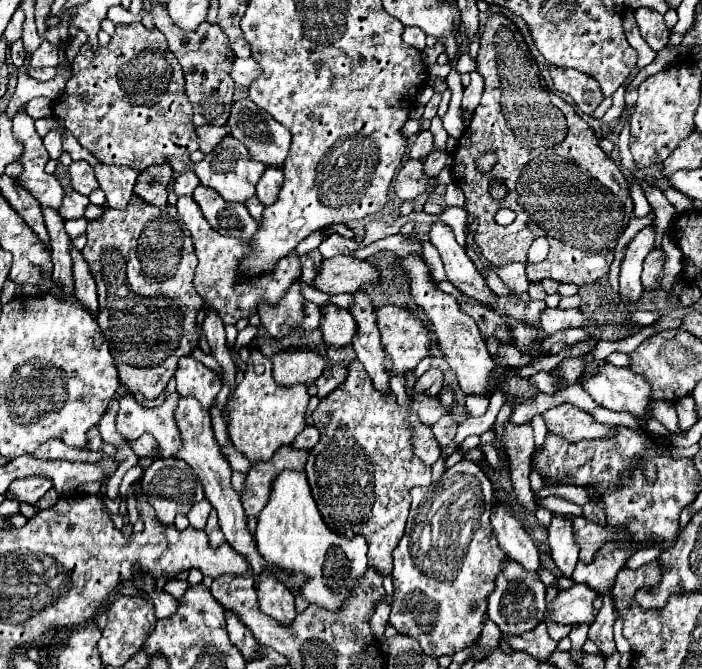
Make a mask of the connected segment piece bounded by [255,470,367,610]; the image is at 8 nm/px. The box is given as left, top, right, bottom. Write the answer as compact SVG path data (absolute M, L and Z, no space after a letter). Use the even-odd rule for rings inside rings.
M281 472L273 482L271 498L257 520L255 542L261 556L275 568L281 568L281 572L303 574L307 578L297 596L305 598L309 604L321 604L329 610L341 608L341 604L353 596L357 580L361 580L361 576L367 572L365 538L359 534L345 536L341 532L333 532L325 524L311 496L305 472Z

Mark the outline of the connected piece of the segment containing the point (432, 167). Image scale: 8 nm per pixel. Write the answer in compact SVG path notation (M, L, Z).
M435 148L427 156L427 160L425 160L425 172L427 172L427 176L437 176L445 168L445 160L447 160L447 150Z

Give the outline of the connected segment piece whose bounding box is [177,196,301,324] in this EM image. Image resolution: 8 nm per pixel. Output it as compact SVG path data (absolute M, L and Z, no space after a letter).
M181 196L177 200L177 212L185 222L187 230L191 232L195 254L199 258L199 264L195 270L195 290L207 304L213 304L213 310L221 316L225 324L235 324L241 318L249 318L251 314L257 312L257 306L261 300L275 302L289 288L289 284L301 276L301 262L299 262L299 256L293 252L291 256L281 258L277 262L277 268L273 268L269 276L257 276L257 280L243 280L241 284L237 284L235 276L237 274L241 276L241 260L249 256L251 244L247 244L245 240L237 240L215 232L209 226L209 222L201 216L201 210L197 208L197 202L191 196Z

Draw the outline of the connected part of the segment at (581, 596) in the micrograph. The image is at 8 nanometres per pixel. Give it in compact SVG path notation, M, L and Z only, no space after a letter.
M575 584L569 590L561 590L555 602L549 606L553 612L553 620L561 624L573 624L573 622L593 622L597 618L593 610L593 602L599 598L599 594L589 584Z

